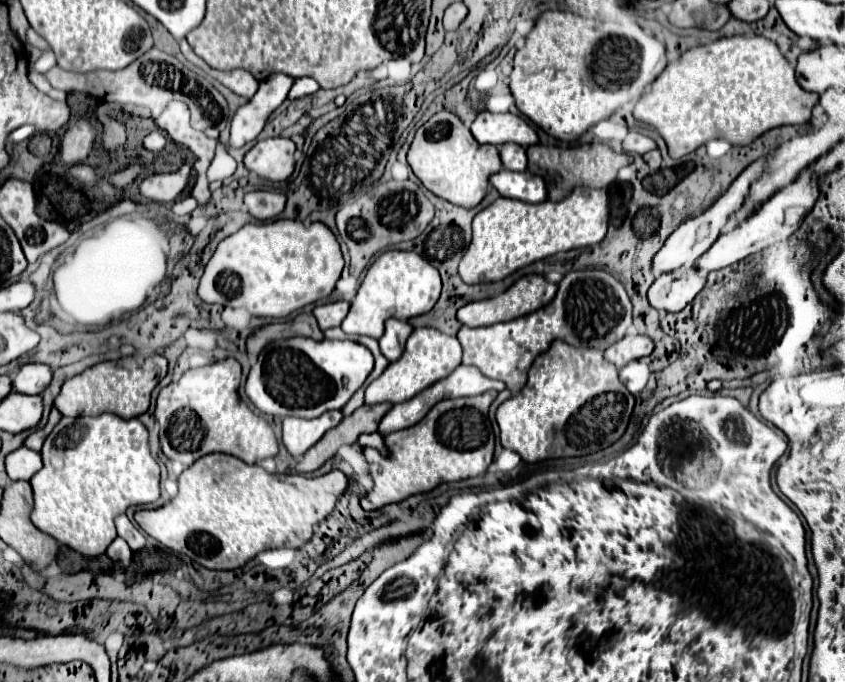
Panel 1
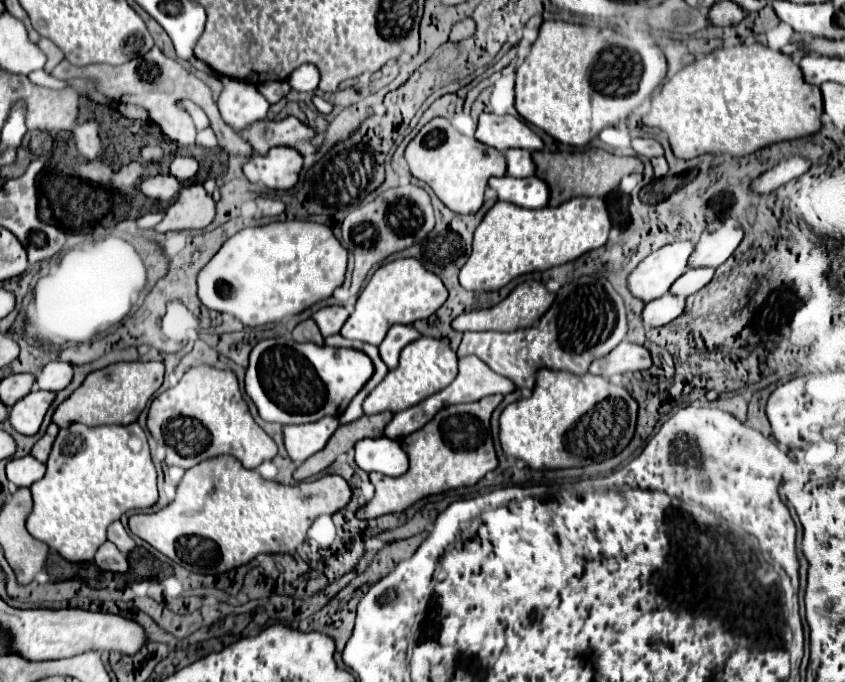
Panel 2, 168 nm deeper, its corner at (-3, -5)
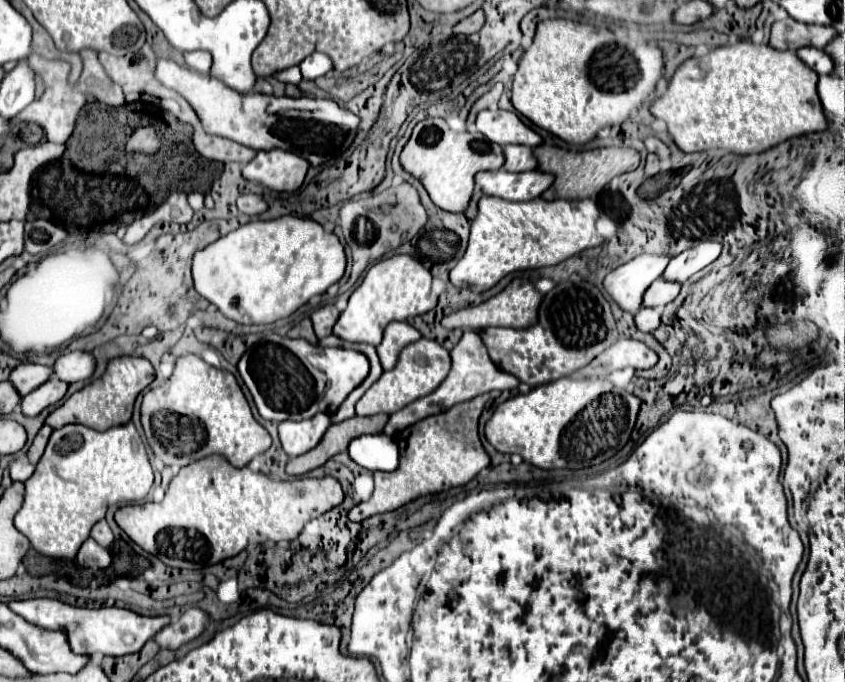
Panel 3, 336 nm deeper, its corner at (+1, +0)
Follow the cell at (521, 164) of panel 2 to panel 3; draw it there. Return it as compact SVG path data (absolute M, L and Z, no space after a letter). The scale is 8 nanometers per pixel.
M506 145L504 147L504 169L514 171L514 173L522 173L522 171L532 171L538 167L536 157L532 155L532 147L524 147L524 145Z

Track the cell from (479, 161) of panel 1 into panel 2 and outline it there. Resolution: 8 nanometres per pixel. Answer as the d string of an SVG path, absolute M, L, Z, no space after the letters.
M446 118L430 120L408 144L406 162L412 176L426 182L434 194L458 214L476 214L484 204L488 178L506 174L506 158L500 150L480 144L476 138L460 134Z

